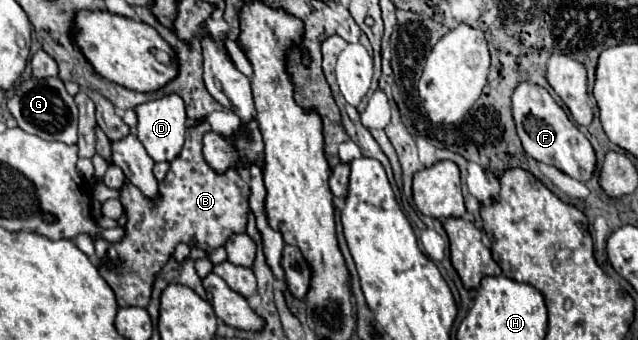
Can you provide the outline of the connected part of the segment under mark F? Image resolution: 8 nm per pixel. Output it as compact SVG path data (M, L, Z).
M520 82L512 94L512 114L516 134L522 140L522 148L528 156L538 162L550 164L574 180L586 182L592 178L596 168L596 156L588 138L568 120L566 112L556 104L548 90L532 82Z

